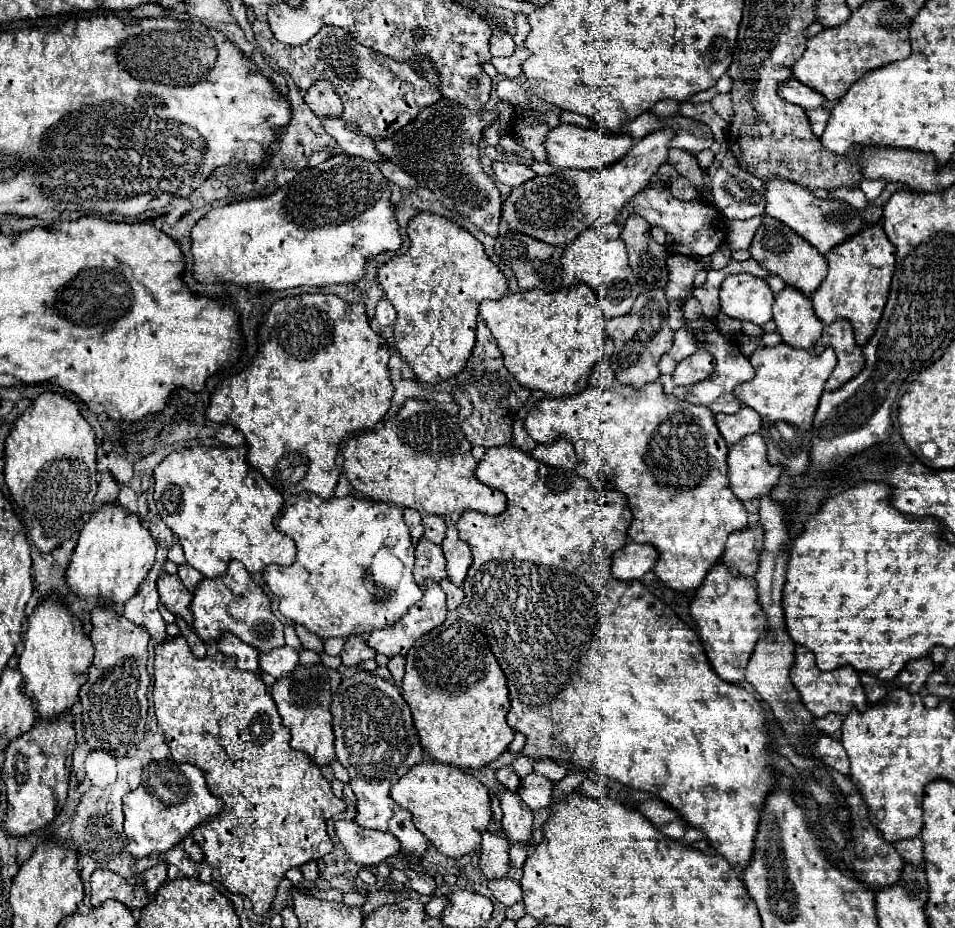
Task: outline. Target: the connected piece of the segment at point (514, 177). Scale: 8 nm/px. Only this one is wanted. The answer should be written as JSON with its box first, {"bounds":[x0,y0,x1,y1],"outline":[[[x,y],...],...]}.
{"bounds":[492,161,536,187],"outline":[[[494,161],[492,169],[494,169],[496,179],[500,183],[508,185],[508,187],[520,187],[528,179],[536,177],[536,173],[530,167],[524,167],[524,165],[518,165],[518,163],[500,163],[500,161]]]}

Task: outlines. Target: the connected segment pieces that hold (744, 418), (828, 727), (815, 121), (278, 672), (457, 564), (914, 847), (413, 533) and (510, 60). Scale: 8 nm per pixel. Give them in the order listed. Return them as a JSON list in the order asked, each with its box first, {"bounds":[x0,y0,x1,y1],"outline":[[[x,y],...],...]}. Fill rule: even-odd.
[{"bounds":[716,407,762,445],"outline":[[[742,407],[734,415],[724,415],[724,413],[716,415],[716,427],[722,433],[722,437],[726,439],[726,443],[730,443],[730,445],[738,443],[742,437],[746,437],[750,433],[758,433],[760,425],[762,425],[760,415],[752,413],[752,409],[748,409],[748,407]]]},{"bounds":[816,713,842,741],"outline":[[[830,713],[828,717],[820,717],[816,719],[816,727],[822,729],[824,733],[828,733],[834,741],[840,741],[840,727],[842,727],[842,721],[836,713]]]},{"bounds":[806,107,830,137],"outline":[[[818,107],[818,109],[808,109],[806,111],[808,115],[808,121],[810,121],[810,127],[812,127],[812,133],[816,133],[816,137],[822,135],[826,123],[828,123],[828,117],[830,117],[830,111]]]},{"bounds":[260,647,298,679],"outline":[[[288,647],[274,649],[272,653],[266,653],[266,655],[260,653],[260,665],[274,679],[284,679],[284,677],[290,677],[292,671],[296,669],[298,653],[294,649],[288,649]]]},{"bounds":[442,525,472,587],"outline":[[[448,525],[442,549],[444,549],[444,557],[446,557],[448,579],[456,587],[460,587],[464,577],[466,577],[466,571],[468,571],[468,567],[472,563],[472,553],[470,553],[468,545],[464,545],[464,541],[460,541],[458,531],[456,531],[454,525]]]},{"bounds":[894,837,922,867],"outline":[[[916,837],[914,841],[898,841],[894,847],[900,853],[900,857],[904,859],[904,863],[910,863],[912,867],[920,867],[922,863],[922,841],[920,837]]]},{"bounds":[404,509,424,545],"outline":[[[404,509],[404,521],[410,529],[410,537],[414,541],[414,545],[422,539],[422,533],[424,533],[424,527],[422,527],[422,515],[414,509]]]},{"bounds":[492,49,528,77],"outline":[[[516,49],[514,55],[510,55],[510,57],[494,57],[492,65],[496,67],[498,73],[512,73],[512,77],[518,77],[520,65],[522,65],[526,55],[528,55],[526,49]]]}]

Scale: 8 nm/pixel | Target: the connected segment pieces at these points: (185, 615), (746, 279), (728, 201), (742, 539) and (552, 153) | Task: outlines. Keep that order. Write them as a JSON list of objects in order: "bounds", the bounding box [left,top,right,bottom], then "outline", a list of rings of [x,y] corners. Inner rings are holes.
[{"bounds":[158,573,192,627],"outline":[[[164,573],[158,581],[158,593],[160,593],[160,603],[174,615],[182,617],[190,627],[192,627],[192,593],[182,585],[180,577]]]},{"bounds":[720,273,774,325],"outline":[[[748,273],[728,275],[720,285],[720,307],[732,319],[764,325],[772,319],[774,293],[764,279]]]},{"bounds":[710,145,766,219],"outline":[[[724,145],[720,149],[724,155],[724,159],[718,159],[716,165],[710,167],[710,177],[712,177],[712,199],[714,199],[714,205],[716,209],[728,219],[750,219],[750,217],[756,217],[756,215],[764,215],[764,205],[766,205],[766,183],[758,177],[752,177],[750,173],[746,173],[744,169],[738,167],[738,161],[732,157],[732,153],[728,153],[730,149]]]},{"bounds":[722,525,764,579],"outline":[[[760,525],[748,527],[744,531],[736,531],[726,541],[726,551],[722,555],[722,563],[736,575],[752,579],[756,573],[756,561],[760,555],[760,545],[764,531]]]},{"bounds":[544,125,632,169],"outline":[[[558,125],[546,135],[544,143],[548,151],[548,163],[558,169],[608,169],[620,161],[632,147],[632,137],[628,133],[600,133],[596,129],[582,129],[576,125]]]}]

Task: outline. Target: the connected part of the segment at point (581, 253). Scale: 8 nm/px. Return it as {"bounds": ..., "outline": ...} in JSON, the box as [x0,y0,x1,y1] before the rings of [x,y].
{"bounds":[562,231,640,317],"outline":[[[584,231],[574,243],[570,243],[562,255],[562,285],[572,287],[578,283],[590,285],[600,299],[608,299],[616,303],[616,317],[628,315],[640,293],[640,285],[626,259],[624,241],[622,239],[614,239],[614,241],[598,239],[598,235],[588,233],[588,231]]]}

